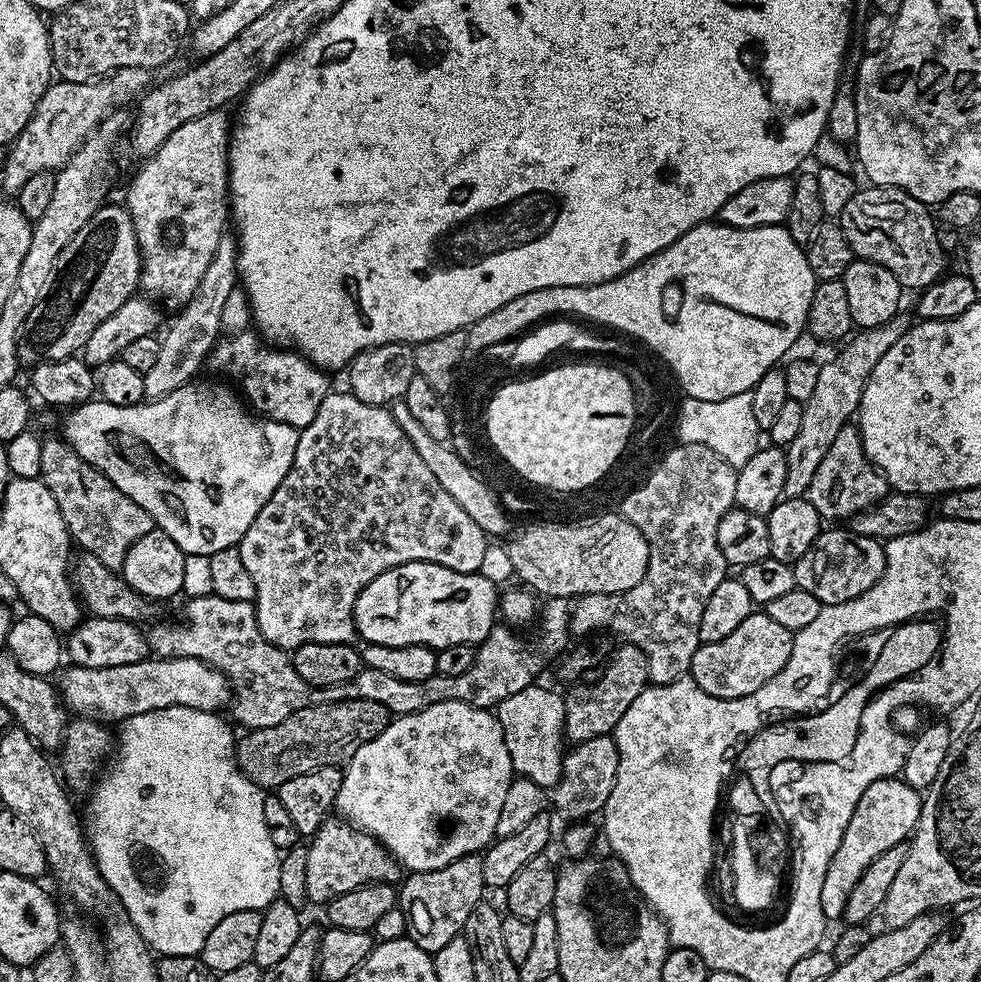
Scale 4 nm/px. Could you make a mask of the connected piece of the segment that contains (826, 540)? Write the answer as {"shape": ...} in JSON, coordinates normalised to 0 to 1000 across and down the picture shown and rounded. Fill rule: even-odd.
{"shape":[[[860,536],[845,538],[848,538],[845,542],[844,539],[837,541],[835,548],[826,556],[826,560],[822,560],[822,564],[818,564],[818,568],[811,571],[809,575],[811,598],[823,601],[825,605],[830,605],[830,609],[834,609],[837,616],[864,617],[873,613],[879,605],[883,605],[883,601],[887,601],[887,597],[891,597],[891,593],[895,593],[895,589],[899,589],[899,585],[903,580],[901,554],[891,548],[883,548],[879,544],[871,544]]]}

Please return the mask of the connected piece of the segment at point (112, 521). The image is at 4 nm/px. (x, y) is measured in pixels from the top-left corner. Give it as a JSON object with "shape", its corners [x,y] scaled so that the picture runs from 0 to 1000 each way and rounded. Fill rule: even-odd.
{"shape":[[[60,443],[45,448],[40,488],[45,490],[51,503],[55,503],[55,511],[59,511],[59,519],[63,519],[63,527],[74,551],[85,561],[100,568],[104,576],[115,580],[125,579],[128,560],[137,556],[141,548],[156,541],[153,523],[149,523],[149,519],[145,519],[137,507],[124,503],[124,499],[120,499],[112,487],[92,475],[92,470],[82,466]]]}

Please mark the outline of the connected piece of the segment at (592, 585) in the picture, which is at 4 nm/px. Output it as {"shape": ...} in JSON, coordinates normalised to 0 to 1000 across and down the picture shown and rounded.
{"shape":[[[627,520],[620,521],[616,530],[595,538],[563,538],[556,537],[551,532],[544,532],[531,546],[525,546],[517,551],[518,570],[522,573],[527,589],[531,591],[527,592],[550,609],[564,607],[582,612],[593,607],[628,607],[654,593],[654,585],[659,585],[663,568],[661,550],[654,540],[650,540],[650,536]]]}

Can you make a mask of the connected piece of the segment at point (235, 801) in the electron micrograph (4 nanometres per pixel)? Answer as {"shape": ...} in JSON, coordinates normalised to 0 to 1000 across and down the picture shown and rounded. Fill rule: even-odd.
{"shape":[[[173,719],[134,729],[121,738],[122,749],[120,745],[120,757],[116,762],[118,775],[115,776],[114,783],[107,790],[105,787],[95,797],[92,810],[89,812],[91,815],[88,851],[92,856],[94,871],[98,873],[98,881],[116,906],[118,913],[124,919],[128,931],[137,939],[147,958],[151,960],[152,966],[163,974],[203,974],[214,947],[218,947],[218,943],[222,943],[222,939],[226,939],[230,931],[243,931],[243,927],[265,929],[272,922],[278,921],[285,910],[283,886],[287,868],[280,864],[278,854],[275,853],[275,846],[272,845],[268,828],[270,808],[245,786],[241,777],[242,755],[236,752],[238,738],[231,732],[228,734],[226,730],[227,728],[218,725],[198,723],[194,719]]]}

